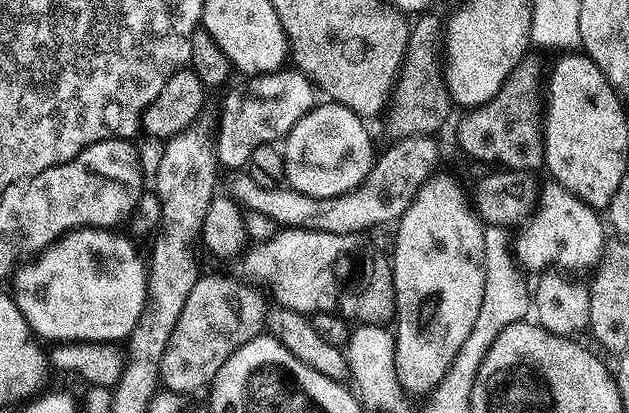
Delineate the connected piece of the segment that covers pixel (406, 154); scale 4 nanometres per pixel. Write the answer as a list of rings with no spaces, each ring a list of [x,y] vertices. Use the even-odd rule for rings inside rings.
[[[433,135],[406,137],[403,140],[395,140],[390,144],[391,148],[381,149],[380,155],[375,159],[370,173],[364,180],[350,192],[345,192],[332,198],[316,198],[312,194],[300,194],[300,190],[283,186],[281,188],[265,188],[259,186],[249,171],[238,170],[227,182],[225,191],[231,200],[239,204],[246,212],[265,214],[272,218],[282,228],[303,228],[306,231],[330,232],[334,238],[350,236],[353,232],[362,232],[365,228],[374,228],[377,224],[393,225],[408,210],[410,203],[416,198],[420,186],[435,173],[434,166],[438,162],[438,144]]]

